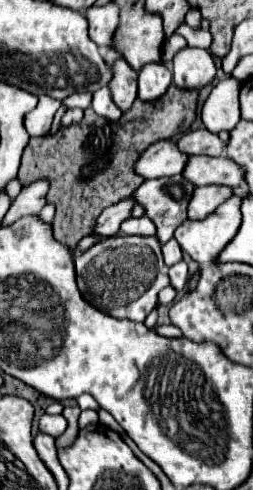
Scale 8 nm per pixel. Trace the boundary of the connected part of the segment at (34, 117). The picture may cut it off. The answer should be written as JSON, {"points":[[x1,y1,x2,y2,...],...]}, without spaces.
{"points":[[42,96,38,106,34,110,30,110,30,114,26,114,26,118,24,118,26,132,30,136,46,136,52,128,52,120,54,120,58,106,60,106,58,100]]}

